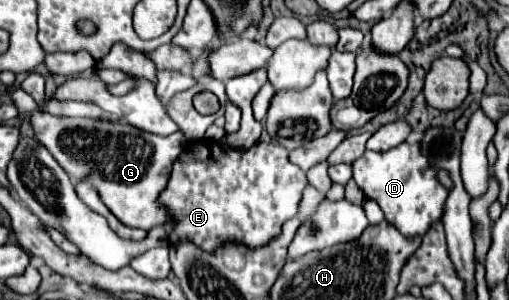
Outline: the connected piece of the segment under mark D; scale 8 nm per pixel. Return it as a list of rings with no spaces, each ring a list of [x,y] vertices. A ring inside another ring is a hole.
[[[400,143],[390,151],[366,151],[360,159],[352,163],[354,181],[364,191],[366,199],[372,199],[384,211],[388,223],[398,227],[398,231],[412,239],[424,237],[428,229],[442,219],[444,203],[448,199],[448,189],[440,183],[436,169],[420,151],[420,143]]]

